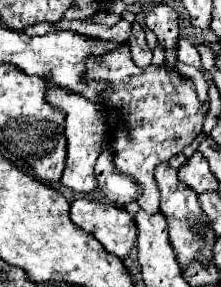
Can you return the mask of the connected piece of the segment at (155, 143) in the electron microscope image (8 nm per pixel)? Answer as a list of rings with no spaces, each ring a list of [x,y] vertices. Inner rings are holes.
[[[122,43],[118,47],[122,47],[122,49],[110,51],[110,53],[100,55],[100,57],[90,55],[86,59],[86,81],[106,83],[106,89],[100,93],[100,99],[102,99],[102,104],[106,105],[104,109],[107,110],[106,119],[110,136],[110,149],[114,153],[116,171],[132,177],[140,185],[142,193],[136,201],[144,211],[158,211],[160,195],[158,195],[158,187],[154,183],[154,169],[162,161],[168,161],[170,157],[182,153],[182,149],[188,147],[202,133],[202,121],[204,121],[202,107],[204,107],[204,103],[198,99],[194,81],[190,77],[178,75],[178,73],[174,73],[174,69],[170,69],[166,65],[150,63],[150,67],[138,67],[130,55],[130,45]]]

